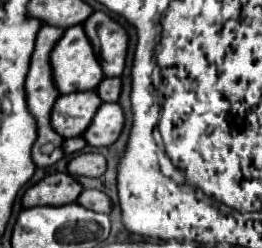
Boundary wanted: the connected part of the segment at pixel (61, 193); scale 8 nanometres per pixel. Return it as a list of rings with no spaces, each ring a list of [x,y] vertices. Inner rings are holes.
[[[54,173],[30,187],[22,203],[24,207],[36,207],[36,205],[66,205],[78,199],[82,193],[82,185],[76,181],[70,173]]]

